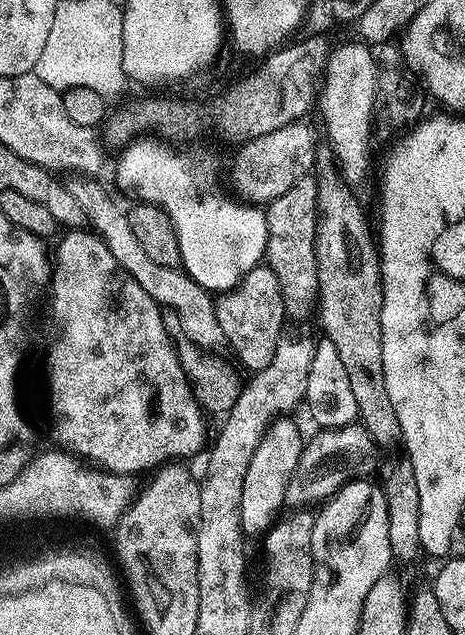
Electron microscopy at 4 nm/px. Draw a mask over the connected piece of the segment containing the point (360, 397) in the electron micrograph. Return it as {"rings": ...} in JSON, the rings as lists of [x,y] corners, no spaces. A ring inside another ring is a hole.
{"rings":[[[321,153],[317,157],[315,178],[319,189],[319,205],[317,206],[317,268],[319,269],[319,303],[321,301],[321,325],[325,329],[324,338],[335,345],[339,358],[343,361],[347,378],[351,380],[351,394],[355,396],[355,409],[360,426],[364,427],[373,443],[376,454],[381,454],[381,464],[377,471],[381,484],[381,492],[387,501],[387,537],[391,537],[391,553],[399,564],[413,563],[422,558],[421,542],[419,541],[419,489],[415,489],[415,468],[411,465],[411,457],[403,441],[403,428],[399,426],[399,417],[391,405],[391,396],[387,394],[387,385],[383,381],[383,333],[381,332],[381,271],[378,250],[373,249],[373,241],[369,237],[369,223],[365,220],[365,211],[357,204],[354,191],[341,177],[336,169],[332,154]]]}

